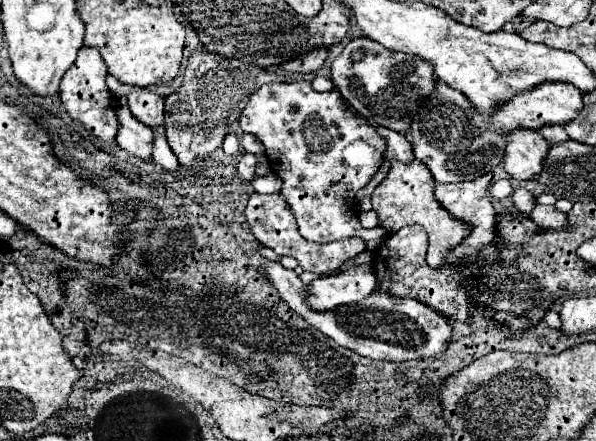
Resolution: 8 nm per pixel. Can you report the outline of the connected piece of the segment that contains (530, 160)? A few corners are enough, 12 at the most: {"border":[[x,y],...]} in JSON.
{"border":[[539,130],[507,132],[505,170],[517,180],[541,172],[549,150]]}

